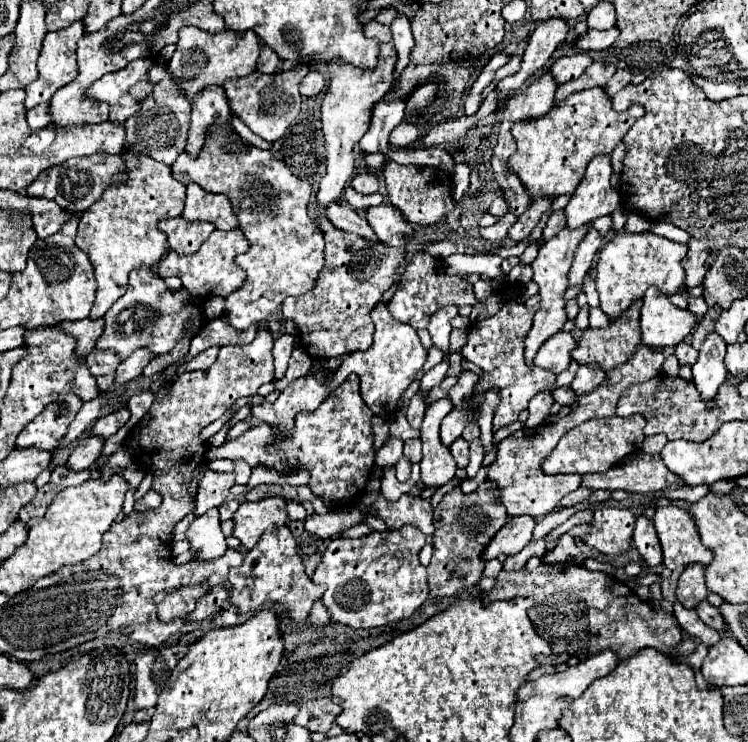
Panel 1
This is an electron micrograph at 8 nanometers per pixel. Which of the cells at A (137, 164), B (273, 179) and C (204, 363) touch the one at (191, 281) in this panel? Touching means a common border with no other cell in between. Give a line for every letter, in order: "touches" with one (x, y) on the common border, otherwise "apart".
A: touches (161, 258)
B: touches (237, 264)
C: apart

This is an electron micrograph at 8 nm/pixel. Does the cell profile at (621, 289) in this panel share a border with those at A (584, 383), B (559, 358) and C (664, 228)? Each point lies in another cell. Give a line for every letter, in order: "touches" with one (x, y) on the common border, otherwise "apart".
A: apart
B: apart
C: touches (663, 236)

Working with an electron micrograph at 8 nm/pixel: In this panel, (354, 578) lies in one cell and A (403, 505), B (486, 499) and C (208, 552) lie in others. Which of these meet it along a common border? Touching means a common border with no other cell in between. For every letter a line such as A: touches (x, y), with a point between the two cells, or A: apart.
A: touches (408, 524)
B: touches (427, 582)
C: apart

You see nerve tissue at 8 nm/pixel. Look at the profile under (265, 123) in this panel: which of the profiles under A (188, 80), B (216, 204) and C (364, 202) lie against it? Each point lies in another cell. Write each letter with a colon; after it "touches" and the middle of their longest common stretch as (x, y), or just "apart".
A: touches (239, 77)
B: apart
C: apart

